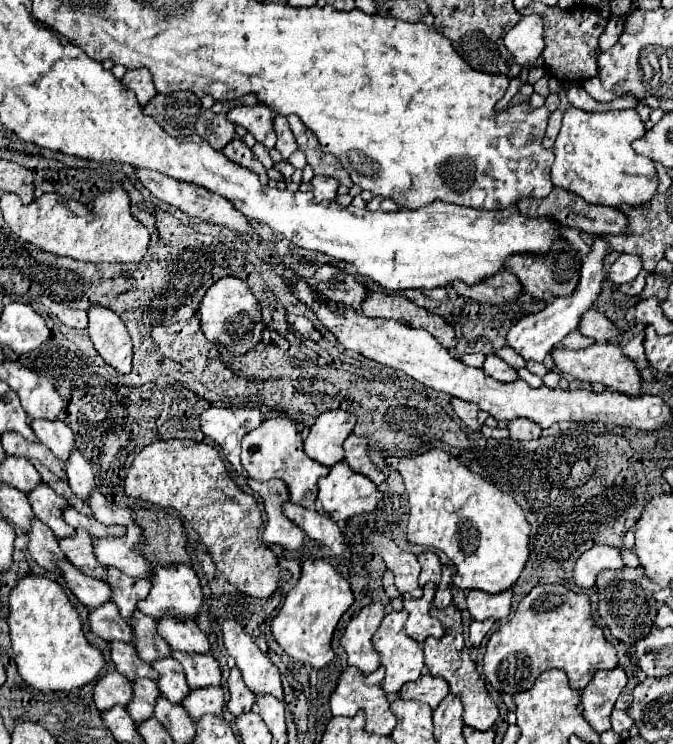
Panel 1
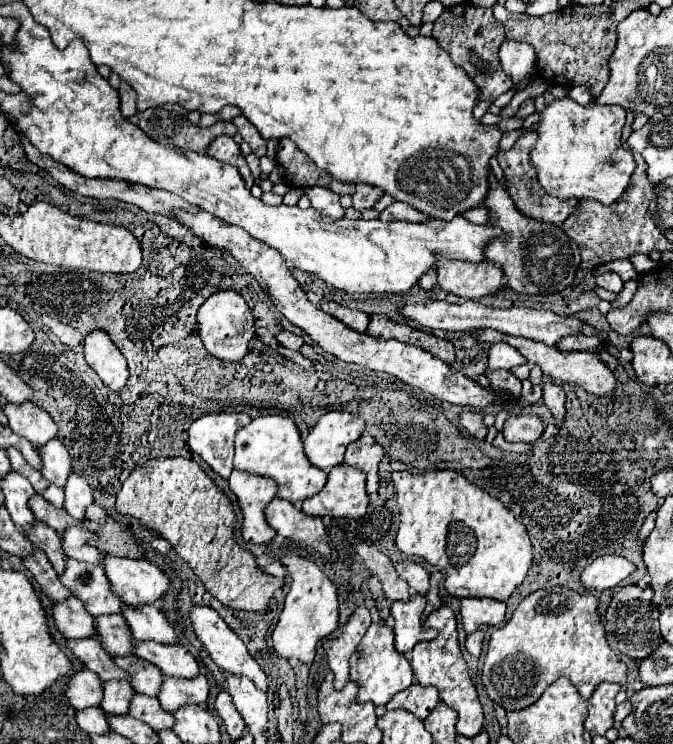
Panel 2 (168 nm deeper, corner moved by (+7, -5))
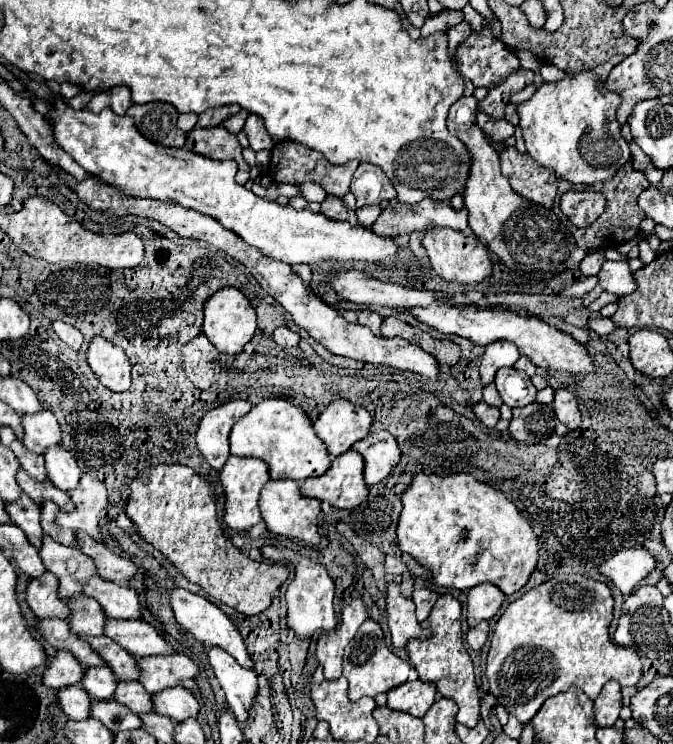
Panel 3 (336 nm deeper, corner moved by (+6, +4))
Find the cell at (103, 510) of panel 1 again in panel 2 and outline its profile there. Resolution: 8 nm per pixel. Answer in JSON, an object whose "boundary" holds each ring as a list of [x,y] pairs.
{"boundary":[[[71,472],[65,482],[65,504],[63,508],[77,520],[85,520],[85,508],[93,502],[91,488],[85,478]]]}

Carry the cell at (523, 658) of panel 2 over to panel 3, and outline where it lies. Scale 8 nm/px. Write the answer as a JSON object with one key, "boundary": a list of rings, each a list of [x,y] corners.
{"boundary":[[[558,577],[546,581],[524,593],[520,599],[512,601],[502,617],[496,623],[490,651],[486,657],[486,677],[490,683],[490,693],[506,707],[508,713],[516,715],[516,719],[526,725],[546,697],[552,697],[568,687],[582,689],[590,699],[596,699],[602,685],[610,679],[624,685],[636,685],[642,673],[642,661],[632,647],[618,647],[608,633],[612,621],[614,599],[606,583],[596,581],[592,577]]]}

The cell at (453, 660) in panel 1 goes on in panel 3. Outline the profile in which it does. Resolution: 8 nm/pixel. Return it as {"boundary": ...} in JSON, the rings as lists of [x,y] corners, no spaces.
{"boundary":[[[450,593],[442,595],[436,601],[430,617],[424,621],[424,623],[432,625],[430,639],[408,641],[406,649],[408,649],[410,663],[418,671],[420,681],[432,681],[442,697],[454,699],[456,705],[460,707],[456,721],[466,727],[472,727],[478,723],[478,717],[480,717],[480,697],[478,697],[478,687],[474,681],[474,667],[472,667],[470,655],[466,653],[464,641],[460,639],[462,637],[460,621],[462,621],[462,607],[460,607],[458,599],[454,599]]]}

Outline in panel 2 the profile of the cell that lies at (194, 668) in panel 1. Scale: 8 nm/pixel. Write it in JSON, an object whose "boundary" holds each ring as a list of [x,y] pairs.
{"boundary":[[[137,640],[133,644],[133,654],[155,664],[165,676],[193,678],[195,674],[199,674],[199,666],[195,658],[179,644],[171,646],[171,644]]]}

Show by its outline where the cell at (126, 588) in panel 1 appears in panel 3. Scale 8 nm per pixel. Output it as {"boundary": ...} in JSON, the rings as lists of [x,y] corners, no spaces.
{"boundary":[[[44,535],[40,557],[46,569],[58,577],[60,597],[68,601],[74,601],[76,595],[84,595],[84,581],[88,581],[88,577],[98,575],[96,565],[92,565],[92,559],[84,557],[80,549],[60,545],[48,535]]]}

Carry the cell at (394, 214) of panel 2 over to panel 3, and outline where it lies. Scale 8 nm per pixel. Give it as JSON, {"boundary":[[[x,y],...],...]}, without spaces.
{"boundary":[[[424,199],[414,207],[402,203],[386,207],[372,225],[372,229],[380,235],[410,235],[412,231],[428,227],[450,227],[456,231],[466,231],[468,213],[466,209],[456,211],[444,201]]]}

